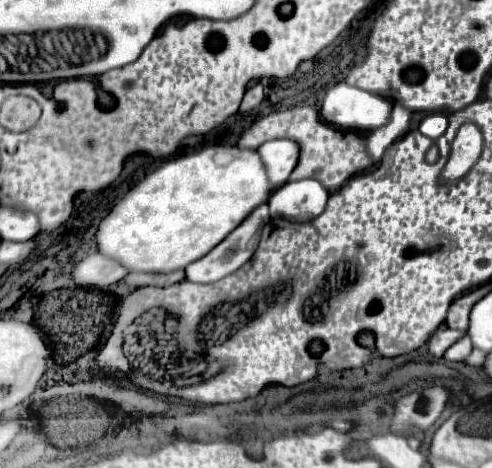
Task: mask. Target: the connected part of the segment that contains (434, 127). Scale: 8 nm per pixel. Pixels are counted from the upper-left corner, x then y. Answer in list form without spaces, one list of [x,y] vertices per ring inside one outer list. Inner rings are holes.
[[[429,113],[419,125],[419,131],[431,139],[441,137],[445,133],[445,129],[447,129],[447,115],[445,113]]]

